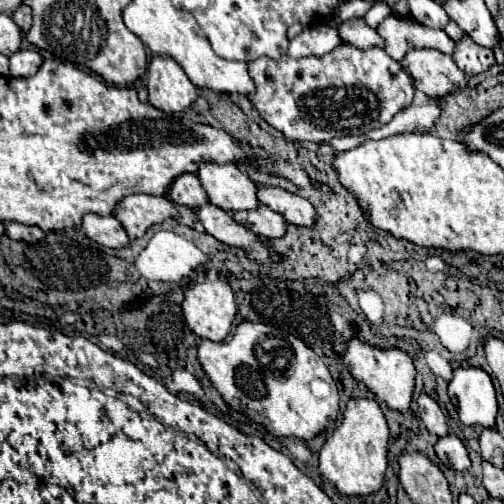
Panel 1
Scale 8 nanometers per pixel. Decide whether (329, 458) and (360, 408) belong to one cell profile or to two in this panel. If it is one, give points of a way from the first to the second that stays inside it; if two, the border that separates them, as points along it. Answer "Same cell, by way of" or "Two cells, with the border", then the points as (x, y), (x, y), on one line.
Same cell, by way of (328, 457)

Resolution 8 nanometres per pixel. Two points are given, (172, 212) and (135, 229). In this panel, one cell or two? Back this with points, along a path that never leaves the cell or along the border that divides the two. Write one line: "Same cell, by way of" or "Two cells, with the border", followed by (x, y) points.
Same cell, by way of (142, 225), (138, 231)

